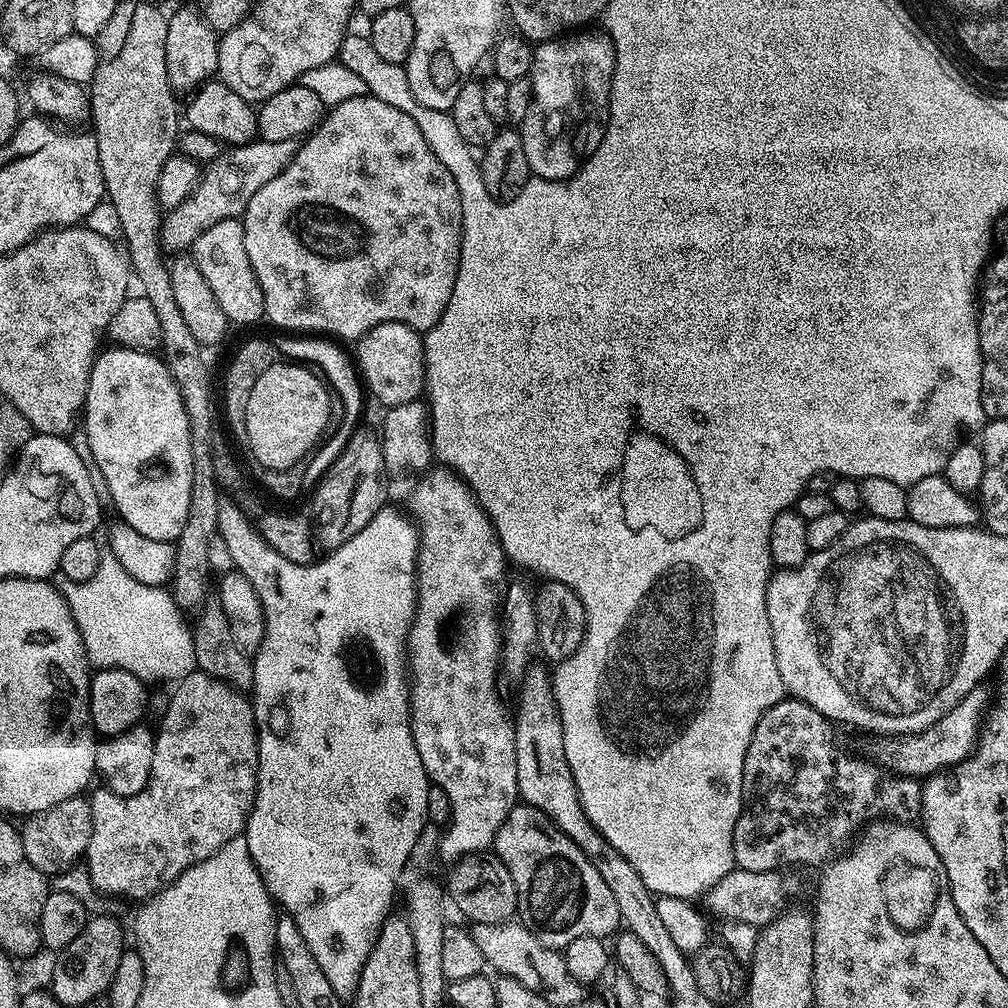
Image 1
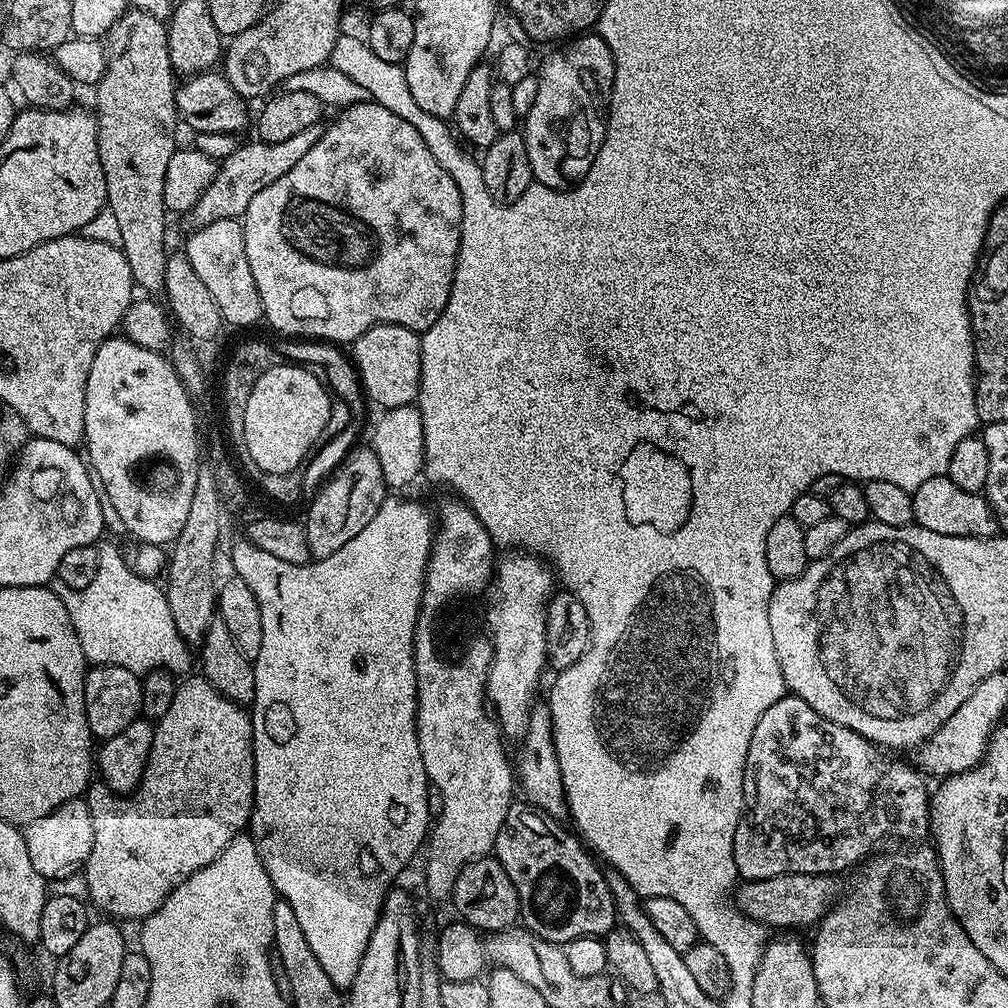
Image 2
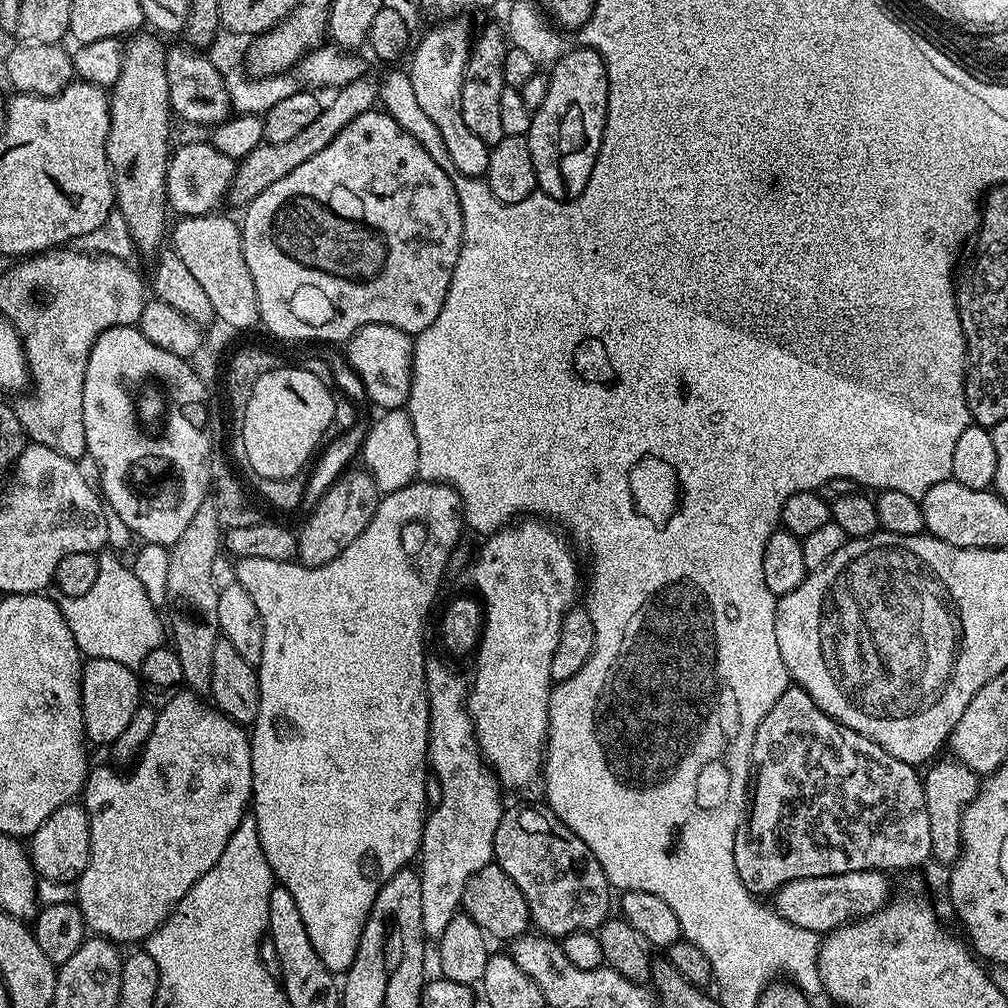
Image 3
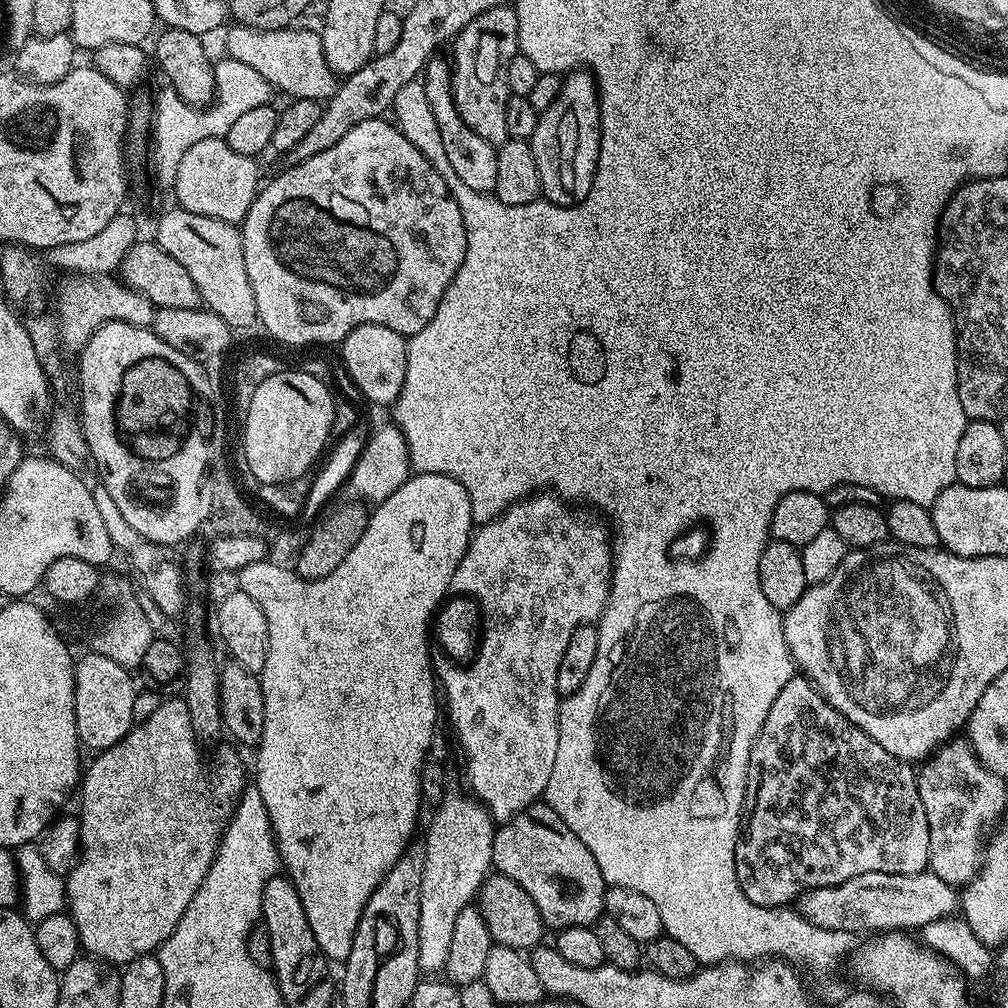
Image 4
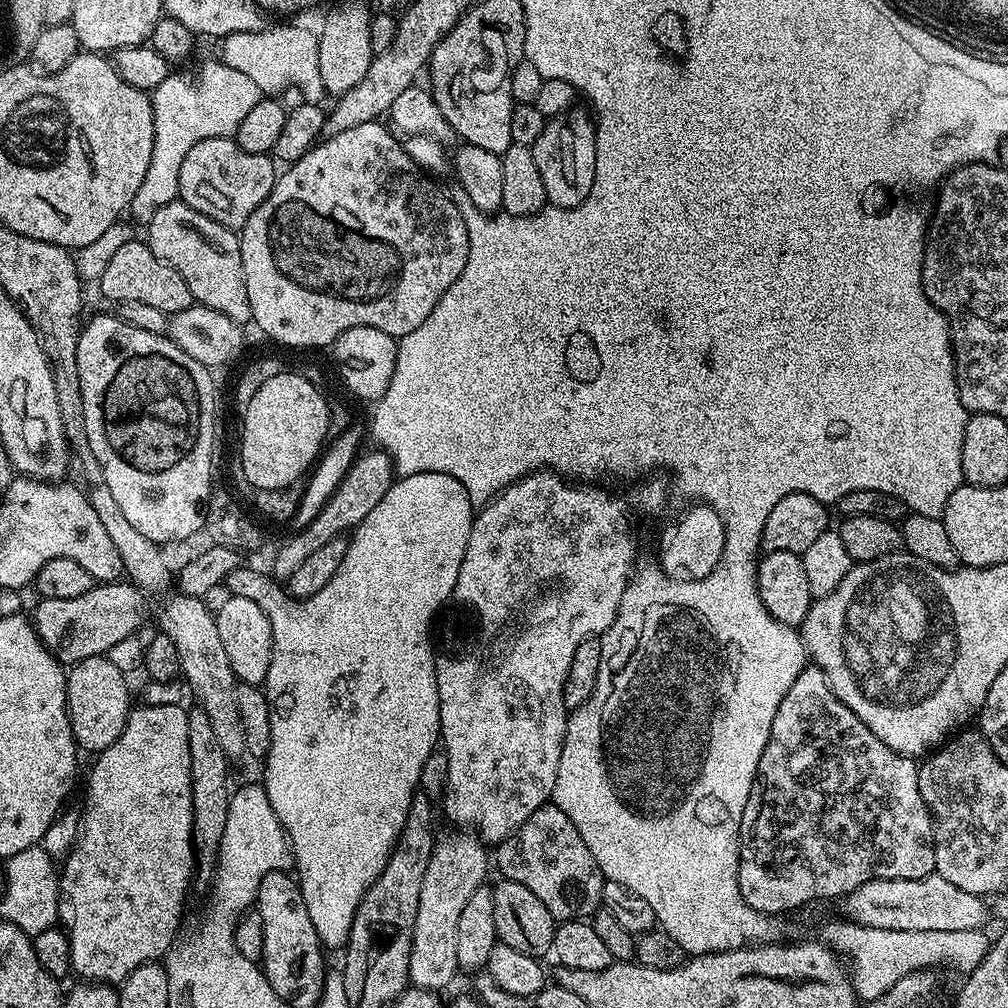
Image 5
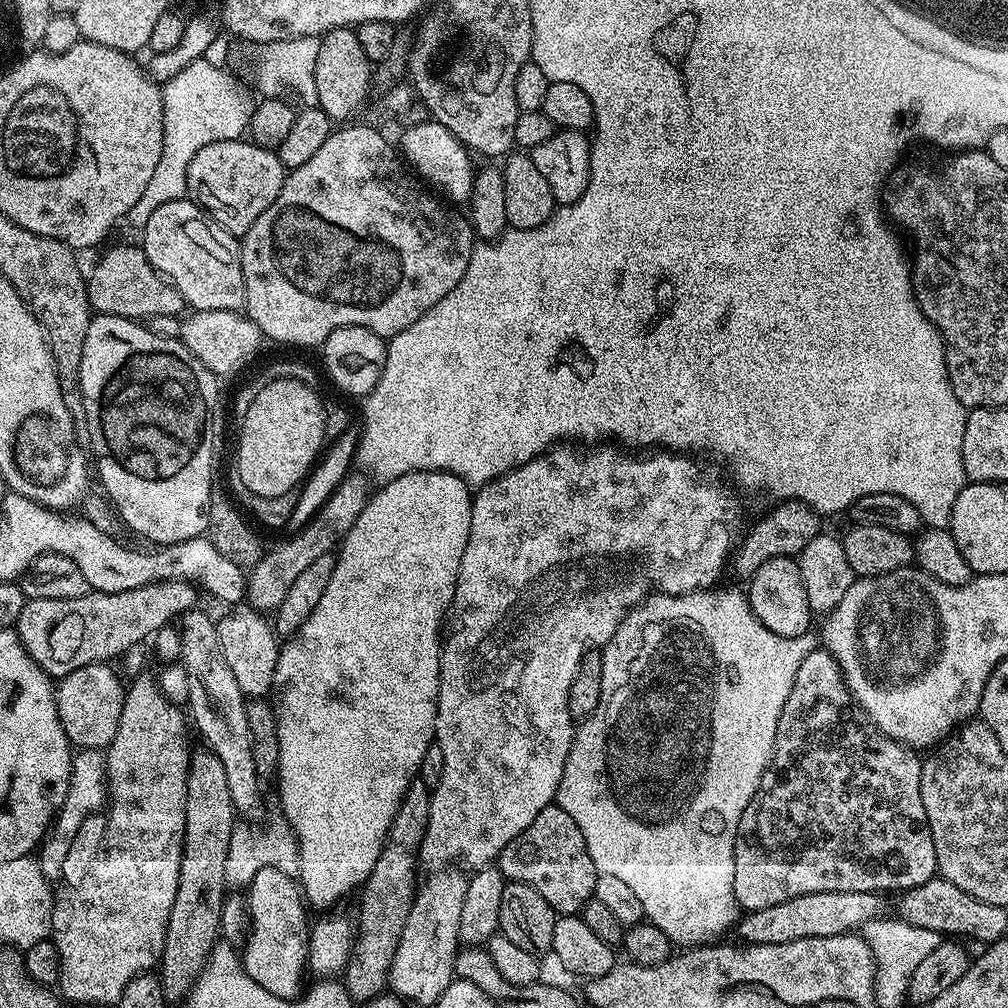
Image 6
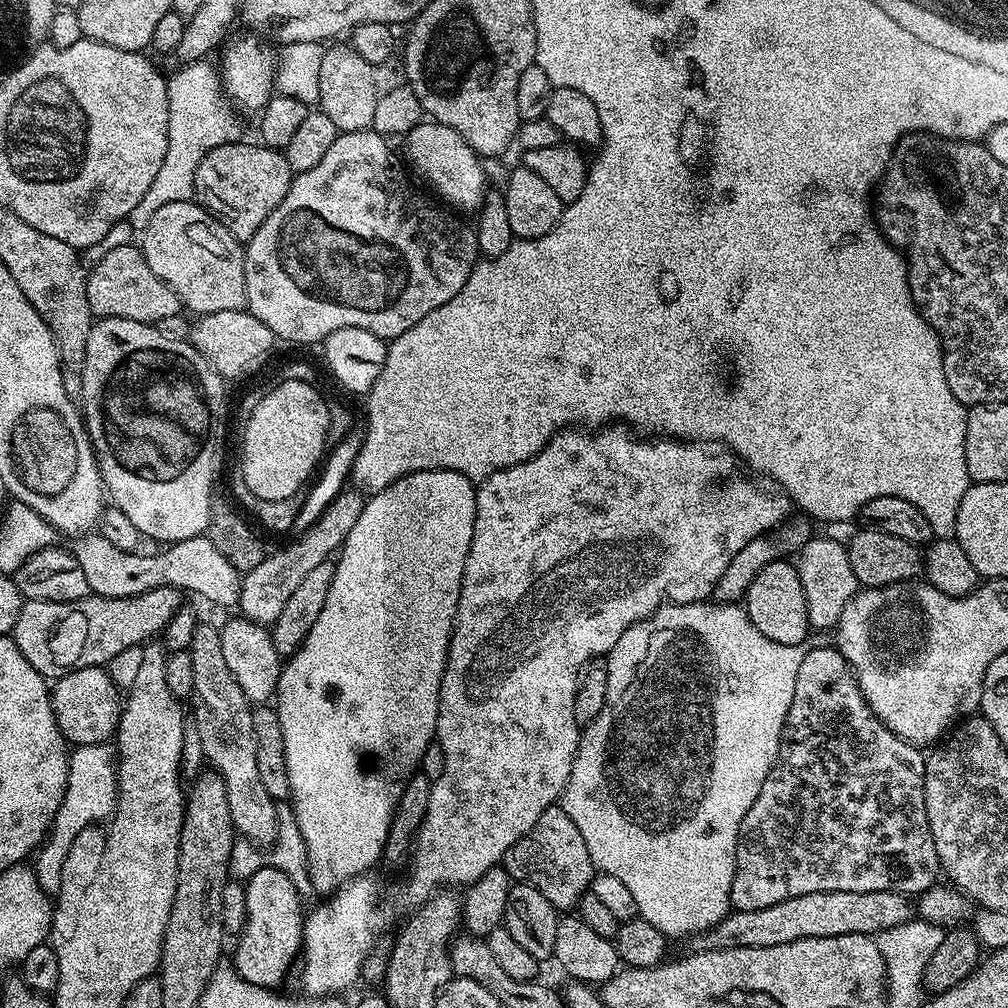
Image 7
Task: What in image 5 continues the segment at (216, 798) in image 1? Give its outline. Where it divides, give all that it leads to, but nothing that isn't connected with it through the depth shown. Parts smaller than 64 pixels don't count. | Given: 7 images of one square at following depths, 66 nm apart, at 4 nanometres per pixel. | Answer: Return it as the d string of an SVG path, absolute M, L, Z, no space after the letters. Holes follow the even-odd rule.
M144 704L140 708L133 707L128 714L128 721L122 734L106 750L95 757L92 773L88 776L88 801L82 812L82 829L71 854L67 857L62 871L59 873L60 897L58 910L59 923L63 925L70 942L70 962L72 972L81 981L95 982L109 986L119 986L138 966L159 961L171 949L177 939L176 931L180 928L180 915L184 912L184 899L188 896L188 887L194 884L194 849L192 847L192 783L190 782L190 754L188 753L188 713L180 704L170 706L150 706Z

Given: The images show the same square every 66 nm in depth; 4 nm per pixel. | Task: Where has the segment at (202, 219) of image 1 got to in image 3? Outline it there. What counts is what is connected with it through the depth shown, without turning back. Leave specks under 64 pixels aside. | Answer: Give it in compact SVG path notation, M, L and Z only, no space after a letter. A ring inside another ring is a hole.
M368 79L351 80L345 88L339 89L333 95L336 97L321 107L318 118L314 118L314 122L310 122L310 126L305 126L294 138L277 144L263 143L250 150L250 154L246 154L246 158L239 160L236 165L232 185L228 187L227 203L229 205L232 203L237 210L247 208L251 200L258 198L258 194L266 190L266 186L274 186L278 178L286 178L286 174L290 174L290 170L295 170L297 166L302 166L306 158L314 158L318 150L330 146L330 142L334 142L340 131L350 122L354 122L358 114L373 111L378 104L378 84L375 79L373 81Z

